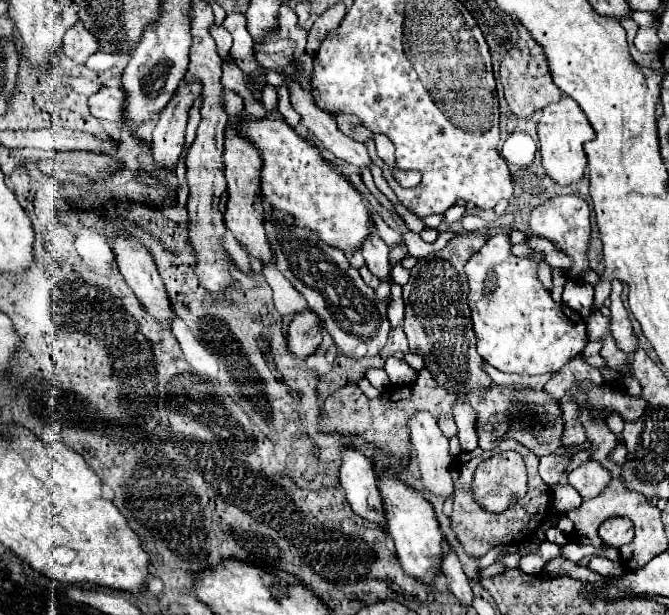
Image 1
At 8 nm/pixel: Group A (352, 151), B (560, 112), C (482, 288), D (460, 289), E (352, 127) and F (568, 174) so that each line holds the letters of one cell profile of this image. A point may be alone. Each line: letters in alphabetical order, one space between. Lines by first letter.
A
B F
C
D
E

